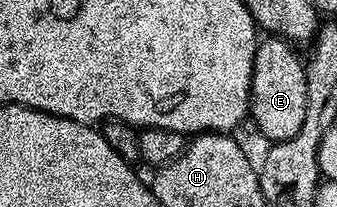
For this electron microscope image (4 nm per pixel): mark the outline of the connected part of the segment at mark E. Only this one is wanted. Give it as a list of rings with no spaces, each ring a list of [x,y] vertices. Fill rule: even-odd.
[[[269,36],[258,41],[253,57],[253,75],[249,85],[249,114],[251,122],[270,143],[291,140],[303,128],[307,116],[307,80],[305,62],[300,59],[294,47],[279,36]],[[293,49],[293,50],[292,50]]]

